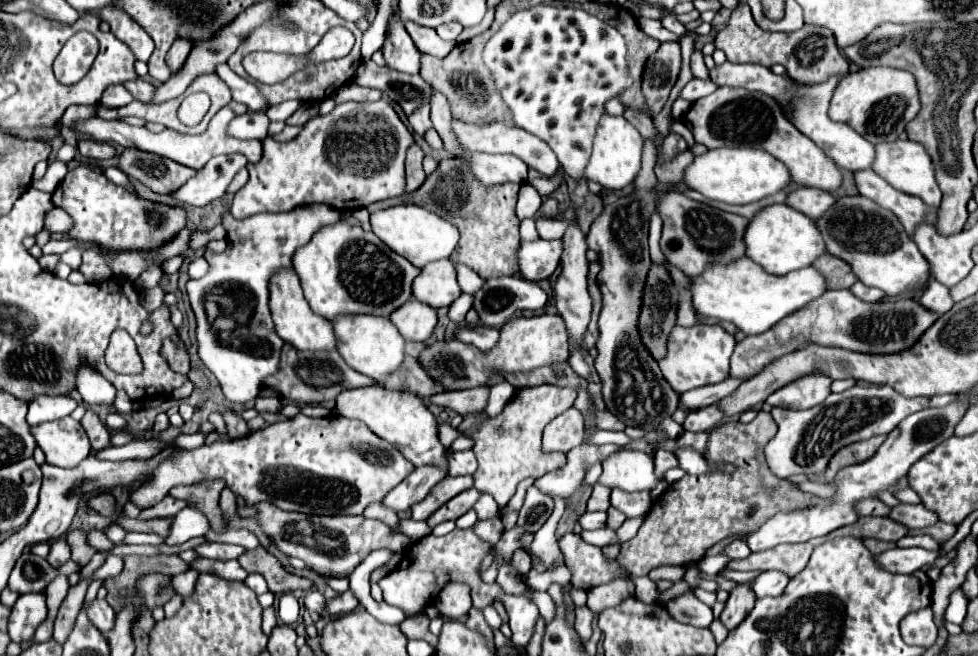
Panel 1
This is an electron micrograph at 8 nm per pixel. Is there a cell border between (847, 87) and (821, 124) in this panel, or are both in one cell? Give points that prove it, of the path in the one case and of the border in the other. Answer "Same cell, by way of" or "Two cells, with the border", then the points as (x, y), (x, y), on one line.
Two cells, with the border (841, 77), (830, 102), (828, 116), (834, 122), (848, 124), (858, 134), (864, 136), (868, 142), (875, 145)

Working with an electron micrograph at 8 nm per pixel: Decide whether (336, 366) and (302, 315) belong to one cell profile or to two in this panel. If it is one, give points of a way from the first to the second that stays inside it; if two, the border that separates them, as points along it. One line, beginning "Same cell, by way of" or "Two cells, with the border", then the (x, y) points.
Two cells, with the border (285, 343), (291, 344), (294, 348), (303, 351), (317, 352), (334, 351), (337, 349)

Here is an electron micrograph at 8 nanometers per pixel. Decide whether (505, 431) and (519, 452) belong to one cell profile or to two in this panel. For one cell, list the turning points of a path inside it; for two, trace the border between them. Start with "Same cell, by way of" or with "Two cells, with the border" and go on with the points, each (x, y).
Same cell, by way of (512, 442)

